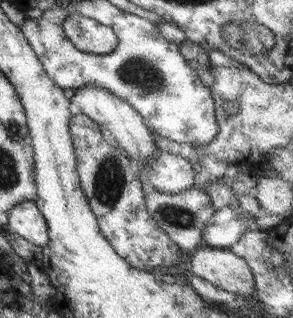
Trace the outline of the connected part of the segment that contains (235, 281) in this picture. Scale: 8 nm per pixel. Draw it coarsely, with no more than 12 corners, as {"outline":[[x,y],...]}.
{"outline":[[228,248],[189,252],[191,274],[254,299],[249,264]]}

